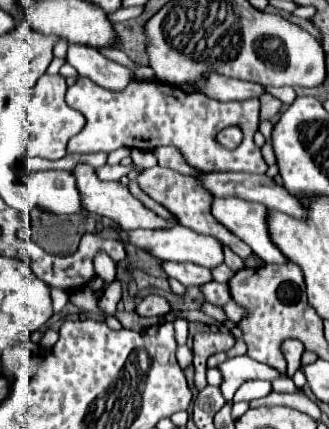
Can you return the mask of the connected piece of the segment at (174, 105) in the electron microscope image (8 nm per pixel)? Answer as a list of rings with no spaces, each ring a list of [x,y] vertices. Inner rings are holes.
[[[80,77],[72,87],[68,87],[66,103],[86,117],[84,129],[68,141],[68,155],[72,153],[86,155],[86,153],[98,153],[98,151],[110,153],[118,147],[138,147],[138,149],[152,151],[160,145],[174,145],[182,151],[182,155],[192,167],[202,169],[202,171],[242,171],[242,173],[266,173],[268,171],[268,165],[260,153],[260,147],[256,147],[252,139],[258,129],[258,113],[260,113],[258,99],[224,103],[218,99],[208,99],[202,93],[190,95],[190,93],[184,93],[180,87],[164,85],[158,81],[130,81],[130,85],[124,91],[108,91],[108,89],[94,85],[90,79]],[[230,125],[238,125],[244,131],[244,139],[236,149],[226,151],[224,147],[216,143],[216,133]]]

